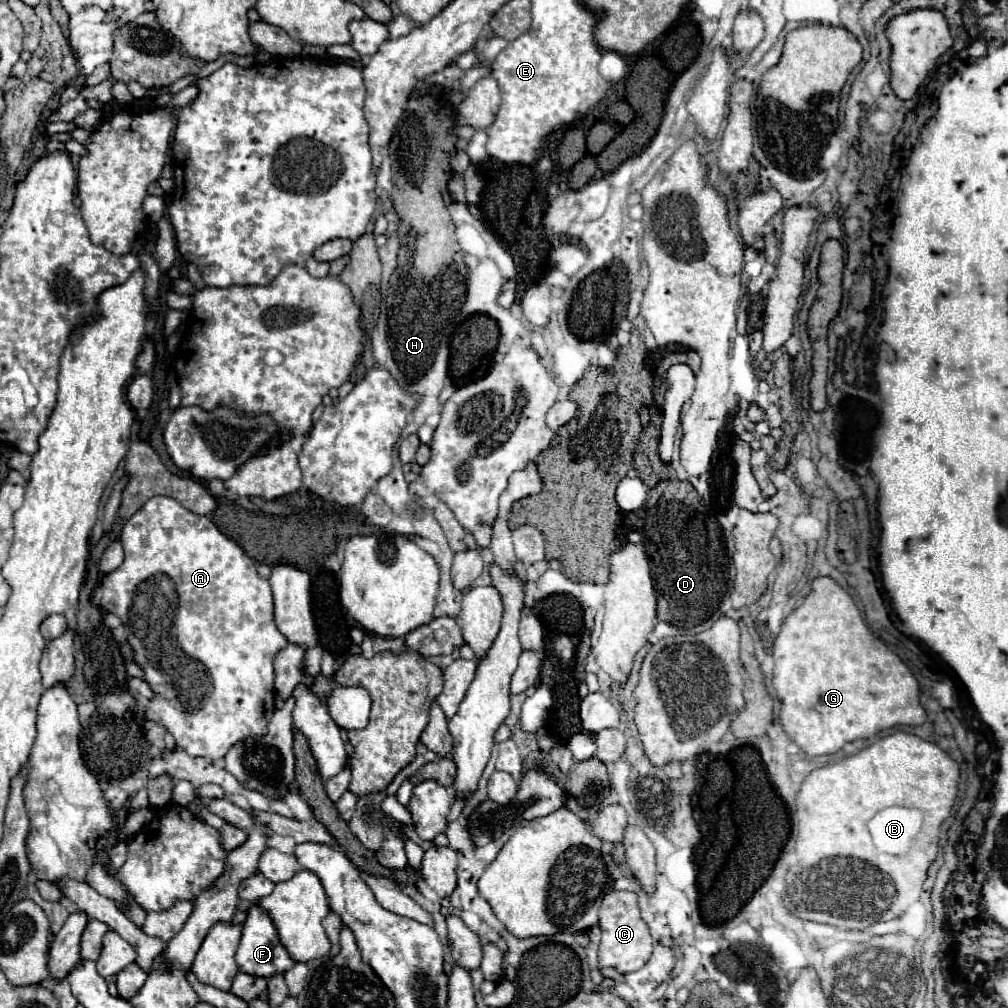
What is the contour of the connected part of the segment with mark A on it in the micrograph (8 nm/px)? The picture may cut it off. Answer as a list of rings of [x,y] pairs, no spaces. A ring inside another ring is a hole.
[[[168,496],[150,498],[130,520],[126,520],[126,524],[122,526],[122,532],[120,532],[120,540],[122,540],[126,558],[116,572],[110,572],[102,578],[100,586],[94,592],[94,604],[116,614],[124,622],[126,632],[128,632],[128,642],[132,644],[134,654],[136,654],[136,662],[144,670],[144,680],[148,682],[148,686],[156,694],[154,700],[148,702],[148,710],[162,720],[166,730],[174,736],[176,746],[180,746],[190,756],[220,760],[226,756],[226,752],[236,742],[264,736],[264,732],[268,728],[268,716],[270,716],[270,710],[274,704],[274,656],[284,646],[288,646],[288,640],[278,632],[278,628],[274,624],[274,612],[272,612],[274,606],[272,606],[270,584],[268,584],[268,580],[260,578],[260,574],[256,572],[258,562],[254,558],[250,558],[236,542],[226,538],[212,524],[210,518],[192,514],[180,502],[176,502],[174,498],[168,498]],[[198,662],[204,666],[206,672],[198,672]]]

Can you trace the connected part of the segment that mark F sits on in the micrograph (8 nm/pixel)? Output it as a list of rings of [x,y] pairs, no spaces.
[[[250,906],[246,910],[246,920],[242,924],[242,938],[236,952],[236,962],[242,972],[252,974],[252,976],[264,976],[264,978],[274,976],[274,974],[284,974],[294,964],[294,960],[290,958],[290,954],[286,952],[284,944],[278,938],[278,932],[274,928],[270,914],[262,910],[260,906]]]

